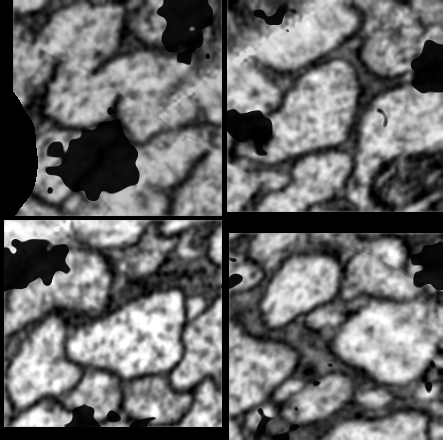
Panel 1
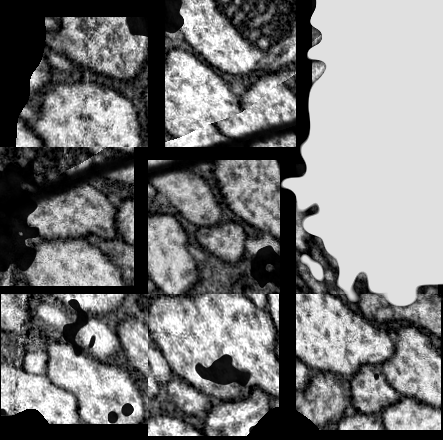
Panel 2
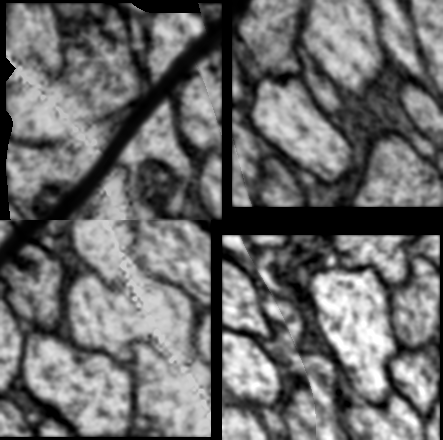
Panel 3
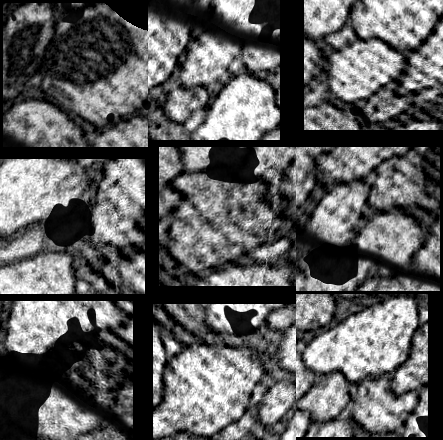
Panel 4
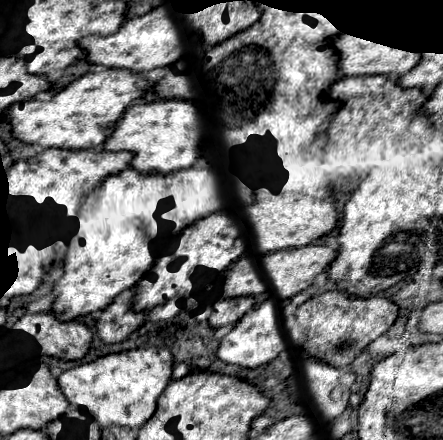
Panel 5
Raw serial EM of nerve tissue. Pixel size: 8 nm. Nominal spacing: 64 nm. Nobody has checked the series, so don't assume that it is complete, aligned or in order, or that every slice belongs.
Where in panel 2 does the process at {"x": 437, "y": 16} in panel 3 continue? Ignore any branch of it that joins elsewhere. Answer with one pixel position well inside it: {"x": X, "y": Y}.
{"x": 108, "y": 400}

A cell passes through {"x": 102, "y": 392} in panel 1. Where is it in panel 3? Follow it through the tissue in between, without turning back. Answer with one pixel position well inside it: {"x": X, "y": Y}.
{"x": 419, "y": 378}

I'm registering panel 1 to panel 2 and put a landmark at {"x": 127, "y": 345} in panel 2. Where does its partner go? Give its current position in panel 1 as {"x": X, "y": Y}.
{"x": 328, "y": 404}

